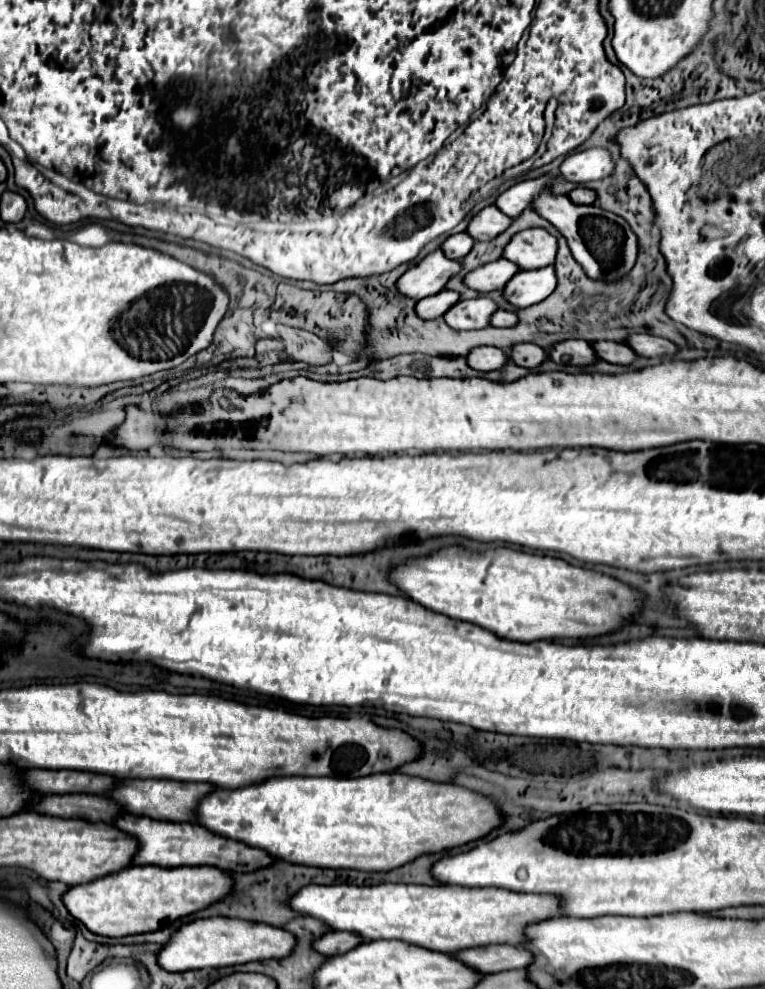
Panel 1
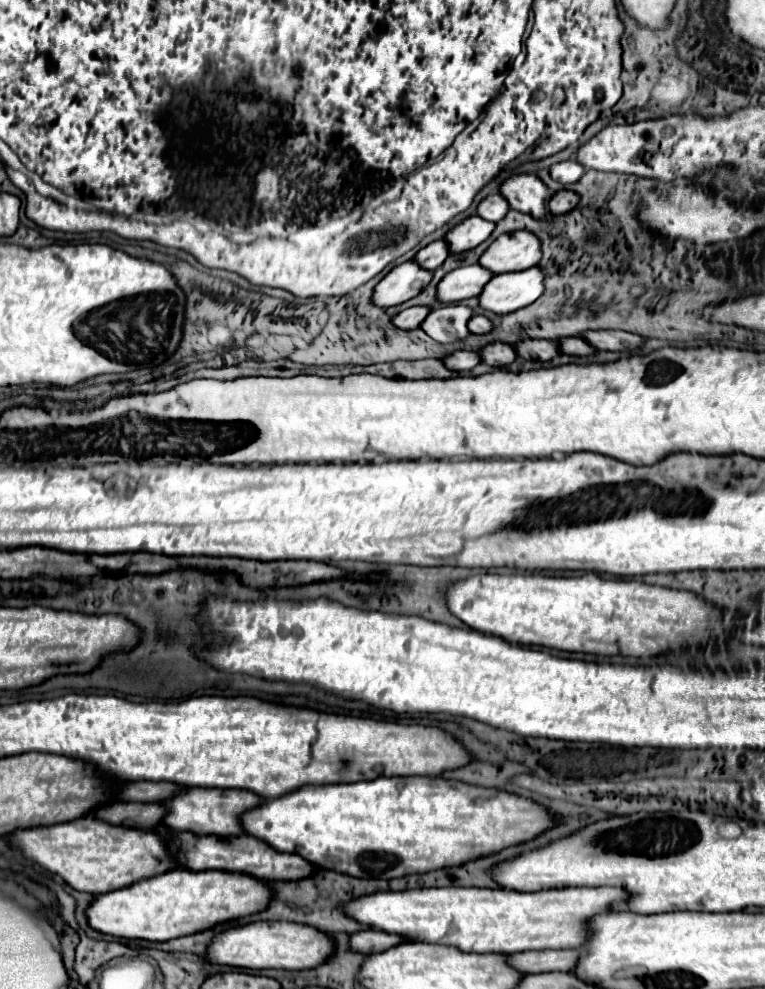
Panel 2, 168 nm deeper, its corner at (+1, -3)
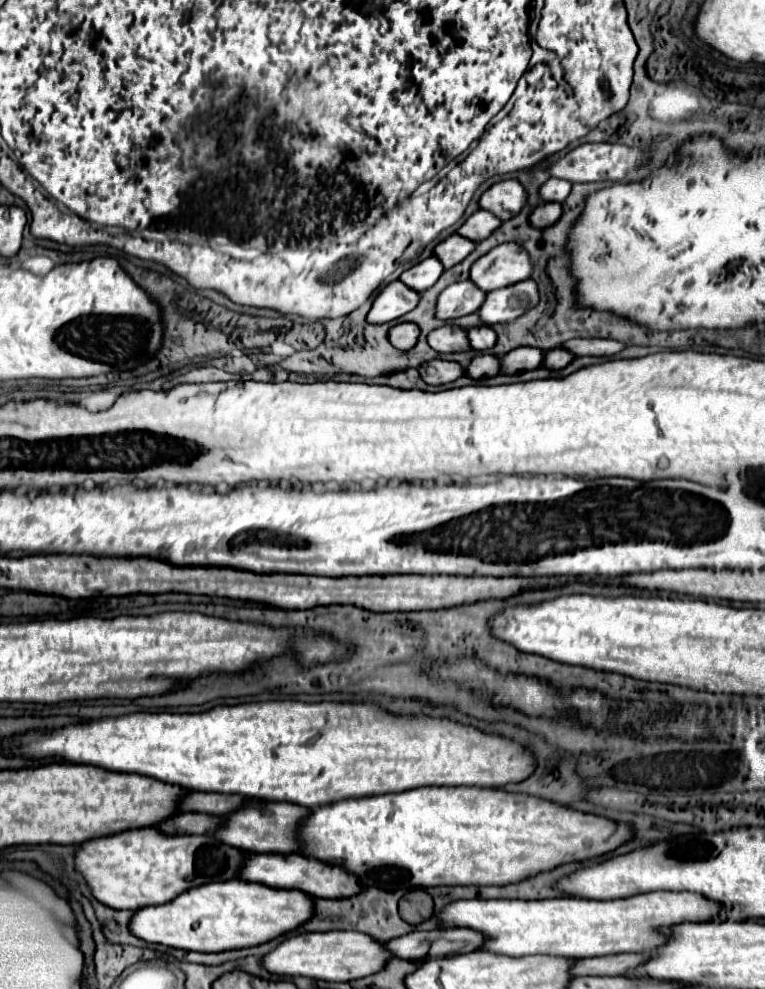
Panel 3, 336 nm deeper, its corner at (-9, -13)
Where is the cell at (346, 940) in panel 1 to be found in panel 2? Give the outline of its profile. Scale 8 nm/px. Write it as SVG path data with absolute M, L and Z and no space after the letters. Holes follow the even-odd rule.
M362 930L350 936L350 948L354 952L362 952L362 954L376 954L376 952L384 952L390 950L398 944L406 942L404 936L394 936L388 932L376 932L376 930Z

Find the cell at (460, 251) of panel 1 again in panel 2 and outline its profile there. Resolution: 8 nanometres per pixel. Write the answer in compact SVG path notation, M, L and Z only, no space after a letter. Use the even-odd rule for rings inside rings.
M436 240L436 242L430 242L426 248L422 248L416 256L414 256L414 262L420 266L420 268L426 268L426 270L436 270L448 256L448 246L444 240Z

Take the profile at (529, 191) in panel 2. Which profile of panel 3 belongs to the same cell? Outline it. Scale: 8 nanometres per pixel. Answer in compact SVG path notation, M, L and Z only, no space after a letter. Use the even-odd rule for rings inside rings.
M504 180L482 194L480 208L496 214L500 220L510 220L526 206L526 196L526 188L518 180Z

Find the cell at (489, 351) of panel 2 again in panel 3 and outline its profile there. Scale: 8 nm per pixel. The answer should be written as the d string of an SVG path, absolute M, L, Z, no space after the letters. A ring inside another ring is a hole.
M482 354L482 356L476 356L470 366L466 368L466 376L470 378L492 378L492 376L498 376L502 370L500 366L500 358L492 356L492 354Z

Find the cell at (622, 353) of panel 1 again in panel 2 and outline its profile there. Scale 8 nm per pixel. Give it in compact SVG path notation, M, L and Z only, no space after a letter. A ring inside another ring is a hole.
M582 338L558 340L558 350L568 356L588 356L594 352L594 348L590 348L590 344L586 344Z

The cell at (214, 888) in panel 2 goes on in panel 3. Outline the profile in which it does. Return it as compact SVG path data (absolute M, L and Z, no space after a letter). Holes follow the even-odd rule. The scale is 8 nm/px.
M246 880L212 882L194 886L166 904L136 910L128 922L128 930L148 944L196 952L224 952L258 946L304 924L312 916L310 900L300 890L278 890Z

